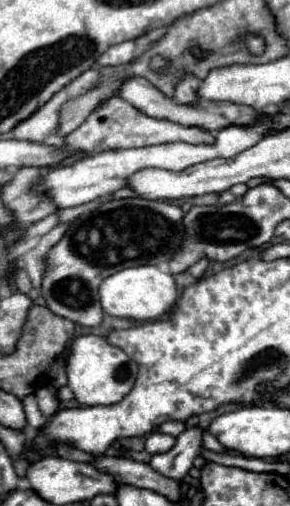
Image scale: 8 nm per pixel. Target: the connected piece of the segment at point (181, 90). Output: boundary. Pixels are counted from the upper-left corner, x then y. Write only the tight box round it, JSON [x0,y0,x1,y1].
[174,73,200,105]

